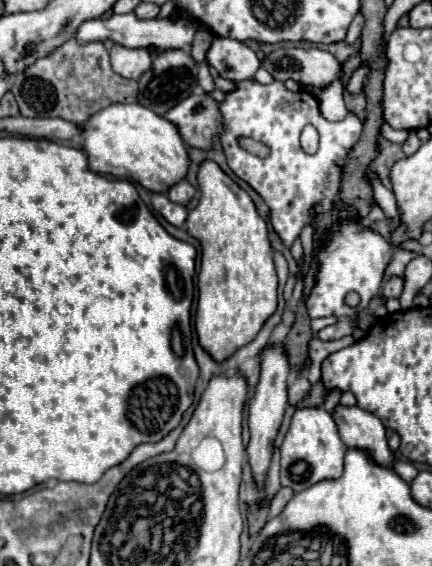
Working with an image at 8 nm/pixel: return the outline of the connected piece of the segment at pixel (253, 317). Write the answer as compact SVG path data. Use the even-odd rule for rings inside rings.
M204 161L198 171L200 181L200 203L196 209L188 213L186 227L192 237L196 237L202 245L202 267L198 273L198 307L196 307L196 335L204 351L212 355L218 363L232 357L240 347L248 345L260 333L262 325L278 307L278 279L276 267L272 259L272 247L268 239L266 221L258 215L250 195L240 189L222 169Z

